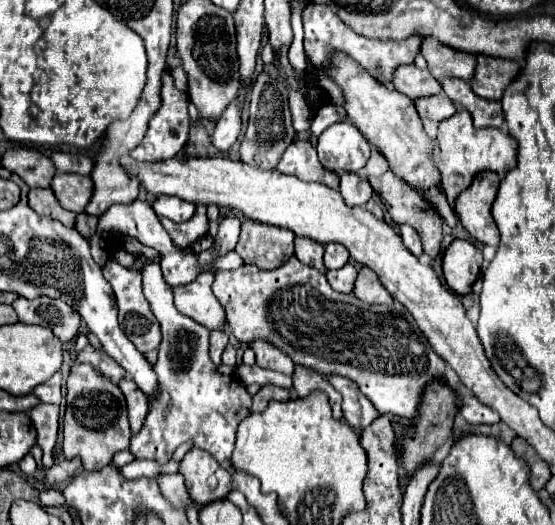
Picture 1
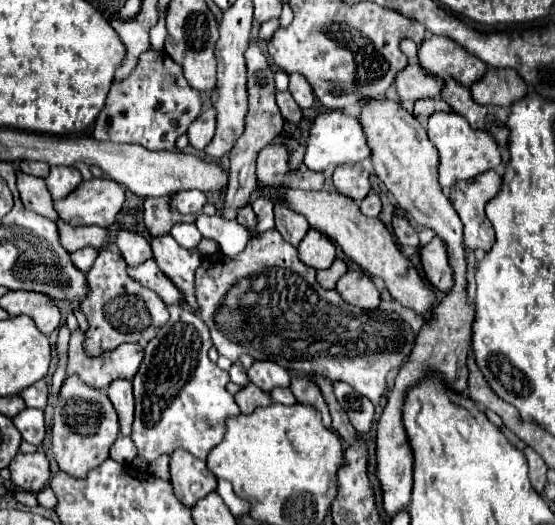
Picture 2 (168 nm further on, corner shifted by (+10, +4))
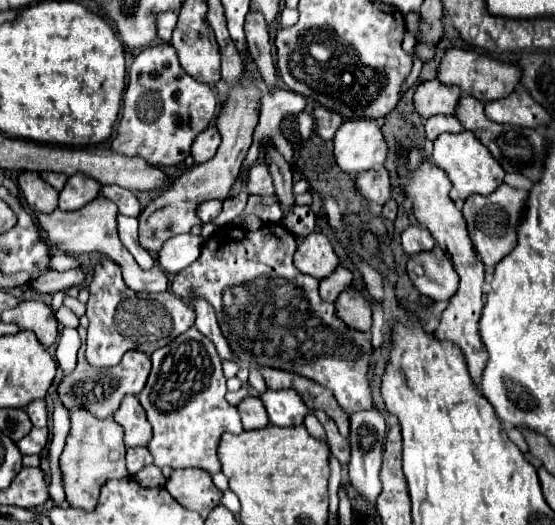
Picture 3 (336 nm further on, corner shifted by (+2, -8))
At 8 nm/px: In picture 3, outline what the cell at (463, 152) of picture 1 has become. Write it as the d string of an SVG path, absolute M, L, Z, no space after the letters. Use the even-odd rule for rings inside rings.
M462 130L460 134L440 134L434 142L434 152L432 152L432 162L446 172L446 176L452 182L452 192L450 198L458 208L462 208L464 200L472 194L482 194L488 196L494 192L502 180L504 180L504 170L500 164L492 158L488 148L468 130Z

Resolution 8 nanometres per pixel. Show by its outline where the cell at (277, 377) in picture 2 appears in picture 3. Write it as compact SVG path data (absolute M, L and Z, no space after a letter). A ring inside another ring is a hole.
M266 390L262 394L262 402L266 406L268 418L274 426L300 426L304 422L304 416L308 414L306 404L296 396L296 392L284 392L284 390Z

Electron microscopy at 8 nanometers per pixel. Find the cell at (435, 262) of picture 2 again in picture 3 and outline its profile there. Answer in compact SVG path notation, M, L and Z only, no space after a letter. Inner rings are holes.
M440 246L410 256L408 276L414 286L432 300L450 300L458 288L458 274Z

